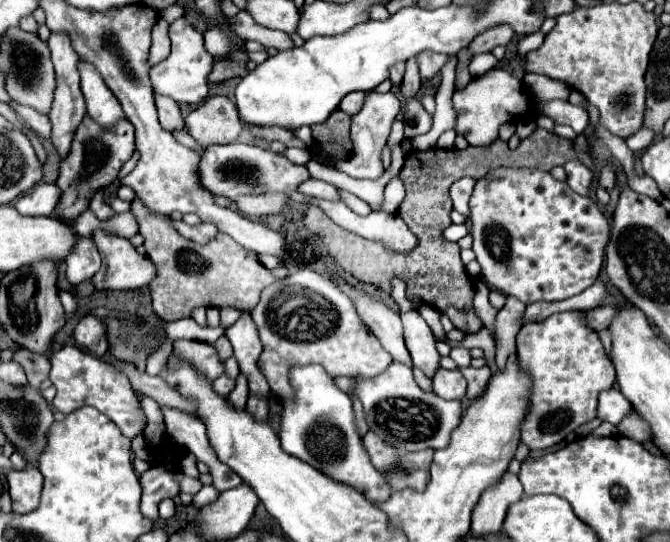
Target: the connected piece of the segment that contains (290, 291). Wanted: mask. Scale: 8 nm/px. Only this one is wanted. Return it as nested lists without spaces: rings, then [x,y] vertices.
[[[306,267],[298,269],[296,273],[288,275],[286,279],[272,283],[270,287],[266,287],[262,291],[260,303],[250,313],[258,327],[260,341],[264,345],[264,351],[260,355],[262,373],[268,379],[270,389],[280,399],[292,395],[292,387],[288,383],[288,367],[292,367],[292,365],[320,363],[328,371],[330,377],[344,377],[344,375],[346,377],[376,377],[392,363],[390,353],[384,351],[384,347],[380,345],[376,335],[356,315],[352,301],[332,281],[328,281],[326,277],[314,273]]]

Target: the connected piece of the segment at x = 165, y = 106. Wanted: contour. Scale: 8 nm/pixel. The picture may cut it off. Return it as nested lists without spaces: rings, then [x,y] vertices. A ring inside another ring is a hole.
[[[156,97],[156,109],[158,109],[158,121],[166,131],[186,131],[180,109],[172,99]]]

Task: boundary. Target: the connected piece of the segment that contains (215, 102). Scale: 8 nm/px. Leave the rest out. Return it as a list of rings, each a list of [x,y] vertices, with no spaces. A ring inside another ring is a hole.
[[[228,97],[206,99],[186,117],[186,129],[202,147],[234,143],[242,133],[236,105]]]

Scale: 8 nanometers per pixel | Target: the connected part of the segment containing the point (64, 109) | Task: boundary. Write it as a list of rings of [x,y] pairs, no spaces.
[[[52,33],[48,47],[52,51],[52,63],[54,63],[54,71],[56,71],[56,89],[54,89],[54,101],[52,101],[52,109],[48,113],[50,121],[52,121],[52,143],[56,147],[56,151],[60,153],[60,157],[64,157],[70,149],[72,137],[76,127],[80,125],[80,121],[86,115],[86,103],[80,91],[80,73],[78,73],[78,55],[70,45],[70,39],[64,33]]]

